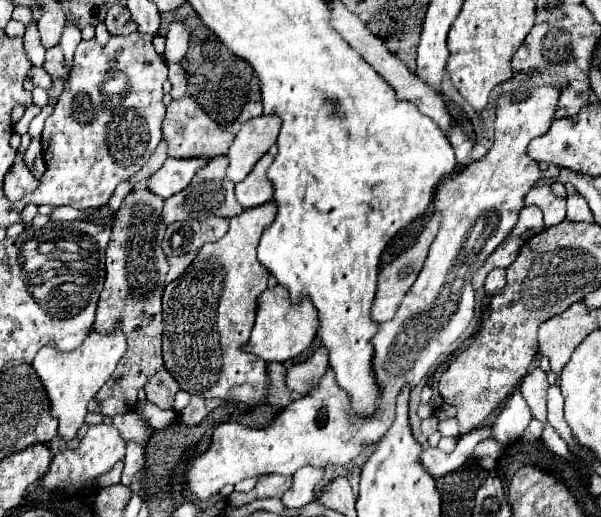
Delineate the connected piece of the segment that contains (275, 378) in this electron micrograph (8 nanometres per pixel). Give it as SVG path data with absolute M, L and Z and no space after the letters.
M270 362L268 364L268 374L270 374L270 396L268 396L268 404L278 406L278 408L284 408L284 406L288 406L294 400L294 394L286 386L284 372L286 372L284 364L280 364L280 362Z

